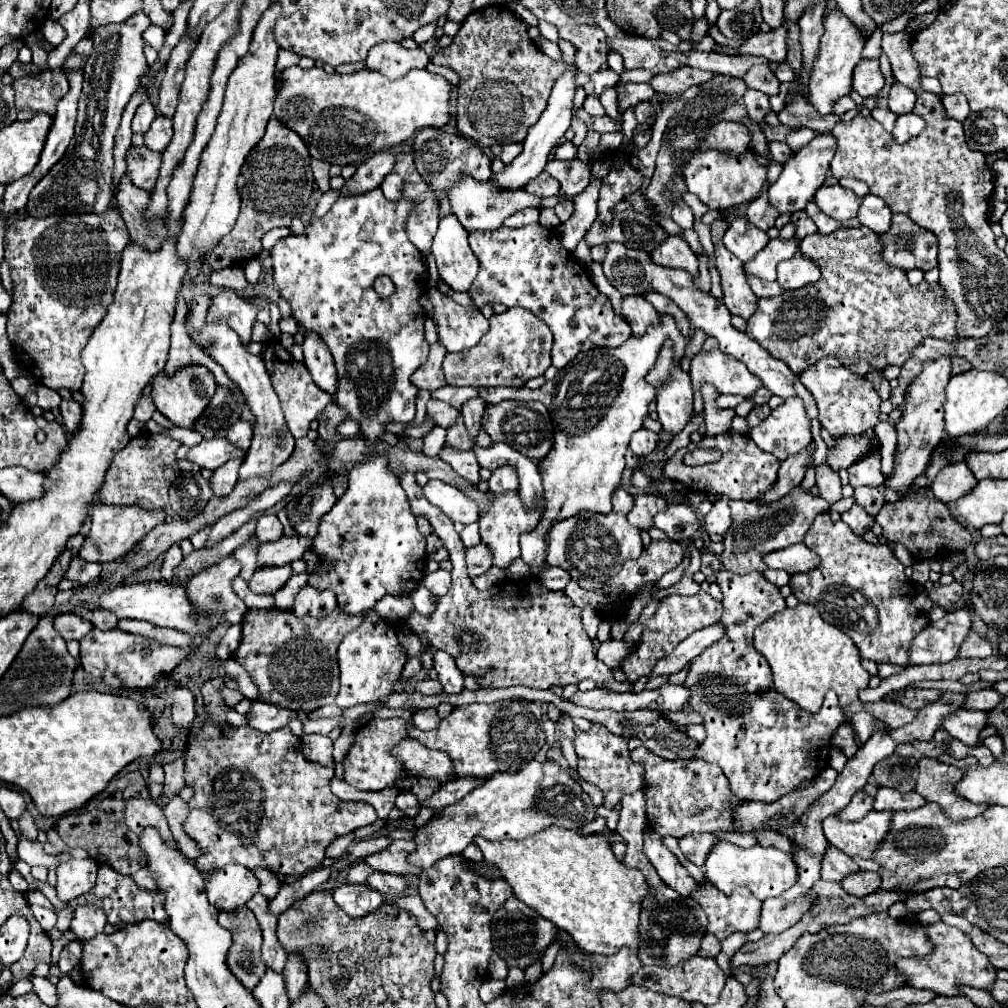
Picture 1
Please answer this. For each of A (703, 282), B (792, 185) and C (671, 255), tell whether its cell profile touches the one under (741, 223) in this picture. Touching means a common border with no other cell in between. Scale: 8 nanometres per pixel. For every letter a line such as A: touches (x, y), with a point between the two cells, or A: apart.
A: apart
B: apart
C: apart

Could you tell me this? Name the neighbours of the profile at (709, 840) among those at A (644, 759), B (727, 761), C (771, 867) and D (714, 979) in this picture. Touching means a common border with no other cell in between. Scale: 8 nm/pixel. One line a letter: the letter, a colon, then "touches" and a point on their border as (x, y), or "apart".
A: touches (696, 832)
B: apart
C: touches (708, 853)
D: apart

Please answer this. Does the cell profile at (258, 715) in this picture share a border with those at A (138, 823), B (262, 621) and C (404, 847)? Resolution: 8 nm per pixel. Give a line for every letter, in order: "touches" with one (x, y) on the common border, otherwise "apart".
A: apart
B: touches (276, 704)
C: apart

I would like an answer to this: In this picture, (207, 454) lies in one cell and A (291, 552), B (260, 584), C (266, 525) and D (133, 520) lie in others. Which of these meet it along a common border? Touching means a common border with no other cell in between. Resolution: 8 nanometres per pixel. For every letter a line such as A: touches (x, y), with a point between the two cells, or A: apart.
A: apart
B: apart
C: apart
D: apart

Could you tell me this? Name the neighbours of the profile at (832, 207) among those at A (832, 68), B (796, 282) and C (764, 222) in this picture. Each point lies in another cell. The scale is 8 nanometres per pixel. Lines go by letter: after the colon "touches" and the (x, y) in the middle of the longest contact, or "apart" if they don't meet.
A: apart
B: apart
C: apart

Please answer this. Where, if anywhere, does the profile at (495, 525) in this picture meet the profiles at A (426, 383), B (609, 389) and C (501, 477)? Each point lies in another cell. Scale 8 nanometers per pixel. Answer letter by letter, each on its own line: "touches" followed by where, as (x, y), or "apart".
A: apart
B: touches (527, 531)
C: touches (502, 493)

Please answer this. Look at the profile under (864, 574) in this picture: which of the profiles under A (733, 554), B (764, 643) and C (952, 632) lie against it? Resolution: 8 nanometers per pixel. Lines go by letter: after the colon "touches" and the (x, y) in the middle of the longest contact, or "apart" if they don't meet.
A: touches (811, 525)
B: touches (834, 625)
C: touches (911, 643)

